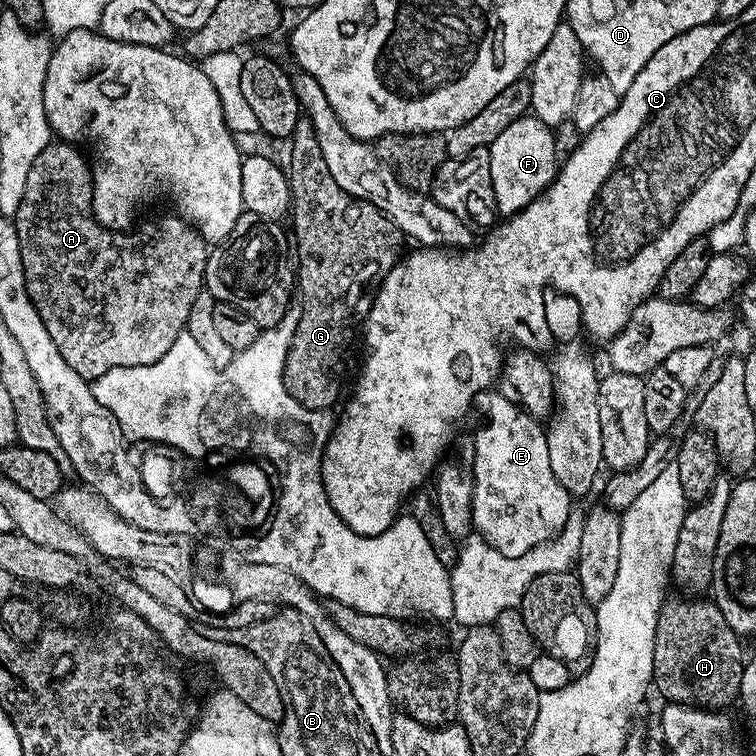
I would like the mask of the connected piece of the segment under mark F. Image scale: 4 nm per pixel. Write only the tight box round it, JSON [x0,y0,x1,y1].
[487,114,558,217]

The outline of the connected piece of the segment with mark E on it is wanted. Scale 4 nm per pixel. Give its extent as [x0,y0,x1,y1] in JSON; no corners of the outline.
[470,390,572,558]

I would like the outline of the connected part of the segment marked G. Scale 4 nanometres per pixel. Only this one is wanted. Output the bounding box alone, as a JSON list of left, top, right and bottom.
[284,118,402,410]

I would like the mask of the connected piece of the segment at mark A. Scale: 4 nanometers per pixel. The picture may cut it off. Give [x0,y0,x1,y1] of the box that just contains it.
[14,142,209,381]

